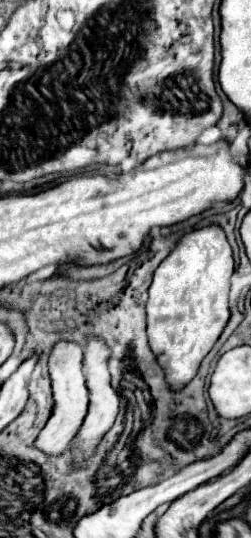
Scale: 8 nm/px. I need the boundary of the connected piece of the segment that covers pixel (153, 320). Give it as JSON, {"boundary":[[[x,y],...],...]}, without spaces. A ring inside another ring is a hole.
{"boundary":[[[217,224],[183,234],[171,254],[155,270],[147,300],[147,334],[157,362],[173,388],[189,382],[201,360],[213,348],[229,320],[229,278],[233,252]]]}

